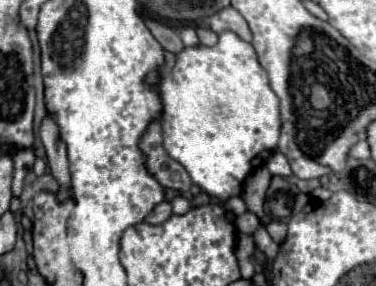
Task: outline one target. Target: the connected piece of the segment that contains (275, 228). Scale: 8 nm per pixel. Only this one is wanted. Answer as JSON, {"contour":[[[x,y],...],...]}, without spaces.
{"contour":[[[273,220],[273,222],[267,224],[267,232],[271,234],[271,238],[277,244],[281,244],[285,240],[285,236],[287,236],[287,222],[285,220]]]}

